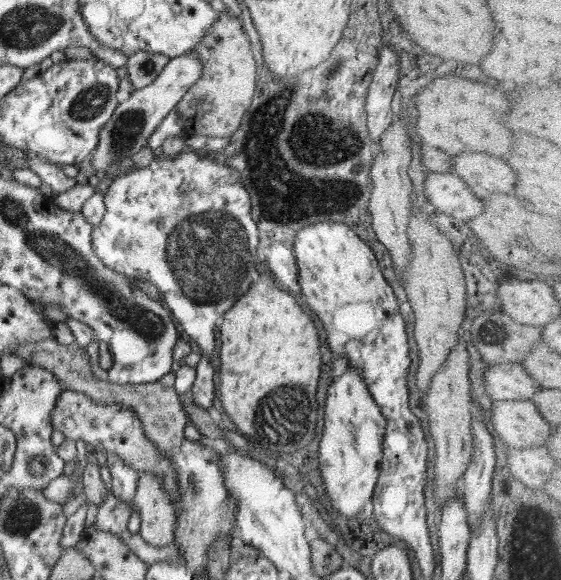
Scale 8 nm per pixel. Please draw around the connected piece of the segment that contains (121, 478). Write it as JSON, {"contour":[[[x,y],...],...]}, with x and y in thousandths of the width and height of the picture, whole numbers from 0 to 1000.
{"contour":[[[184,783],[182,800],[194,805],[200,828],[194,836],[200,850],[223,867],[237,871],[239,853],[250,819],[205,783]]]}

